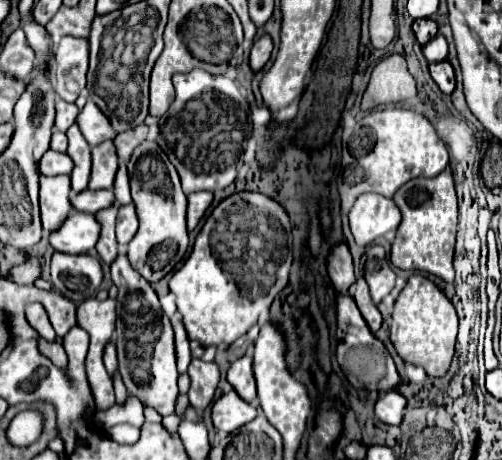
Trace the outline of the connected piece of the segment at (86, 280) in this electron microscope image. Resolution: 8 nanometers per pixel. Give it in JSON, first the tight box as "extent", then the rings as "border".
{"extent":[51,254,103,304],"border":[[[63,254],[51,256],[51,282],[57,292],[69,298],[73,304],[81,304],[93,298],[101,286],[103,270],[99,258],[91,254]]]}

